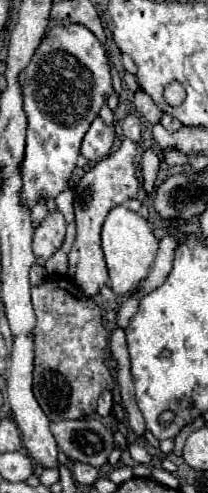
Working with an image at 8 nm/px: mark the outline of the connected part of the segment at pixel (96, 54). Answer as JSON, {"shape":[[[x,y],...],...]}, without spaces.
{"shape":[[[69,24],[55,26],[45,34],[25,74],[23,110],[27,114],[27,144],[19,168],[23,178],[21,204],[31,208],[35,202],[55,198],[69,188],[81,140],[111,94],[111,64],[103,44],[91,30],[81,24]]]}

